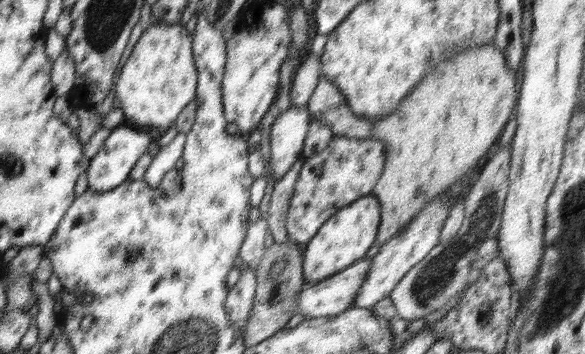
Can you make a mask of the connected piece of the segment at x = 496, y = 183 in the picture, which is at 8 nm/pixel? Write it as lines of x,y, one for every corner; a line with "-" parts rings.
512,145
506,147
496,146
493,152
485,159
479,174
472,181
472,188
466,191
465,219
454,240
448,247
436,245
420,263
415,264
398,281
394,290
389,294
397,316
404,320
425,319
428,314
440,308
463,292
468,284
468,275
472,268
472,260
476,256
481,242
494,238
499,232
503,208
509,189
508,175
510,172
510,159
512,158

